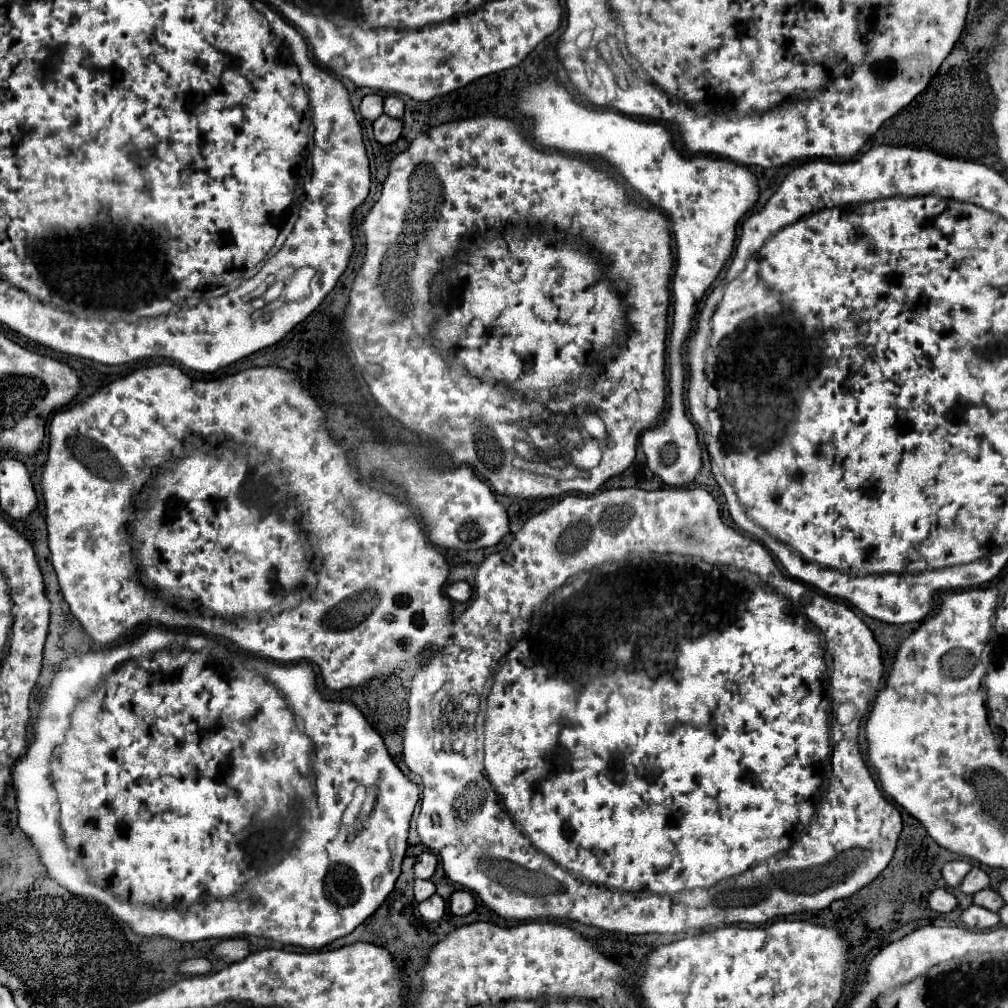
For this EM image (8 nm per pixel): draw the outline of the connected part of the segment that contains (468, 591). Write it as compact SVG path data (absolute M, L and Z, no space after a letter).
M453 582L447 586L447 596L455 602L467 602L473 596L473 588L467 582Z

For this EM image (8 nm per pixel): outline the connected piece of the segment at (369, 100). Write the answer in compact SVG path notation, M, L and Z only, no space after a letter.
M369 94L361 102L361 116L367 120L377 120L383 114L383 96Z

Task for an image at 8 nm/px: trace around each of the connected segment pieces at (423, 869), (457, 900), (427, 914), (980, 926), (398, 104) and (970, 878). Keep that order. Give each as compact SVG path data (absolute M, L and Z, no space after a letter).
M423 852L417 862L415 862L415 876L417 878L431 878L435 874L435 866L437 866L437 858L433 852Z
M457 890L457 892L451 894L449 908L451 908L451 912L455 916L465 916L465 914L469 914L475 908L475 898L467 890Z
M433 894L431 898L427 898L427 900L423 900L423 902L419 904L419 912L421 912L421 916L423 916L427 922L441 920L441 916L443 916L443 912L445 912L445 902L443 902L443 898L441 898L439 894Z
M971 904L971 906L963 912L961 920L963 920L965 926L971 928L971 930L987 930L987 928L995 928L995 926L999 926L999 922L1001 922L1001 920L999 920L999 914L987 910L987 908L975 906L975 904Z
M387 96L385 98L385 114L391 118L403 118L403 100L399 96Z
M973 868L973 870L965 876L965 880L961 882L959 890L965 892L965 894L977 894L979 890L985 890L987 886L989 886L989 876L987 876L983 870Z

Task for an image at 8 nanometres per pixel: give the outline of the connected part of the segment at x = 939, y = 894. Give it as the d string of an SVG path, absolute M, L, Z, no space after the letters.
M939 888L939 890L933 890L933 892L931 892L931 896L929 896L929 906L931 906L935 912L947 914L947 912L953 912L953 910L957 908L957 898L955 898L951 892Z

